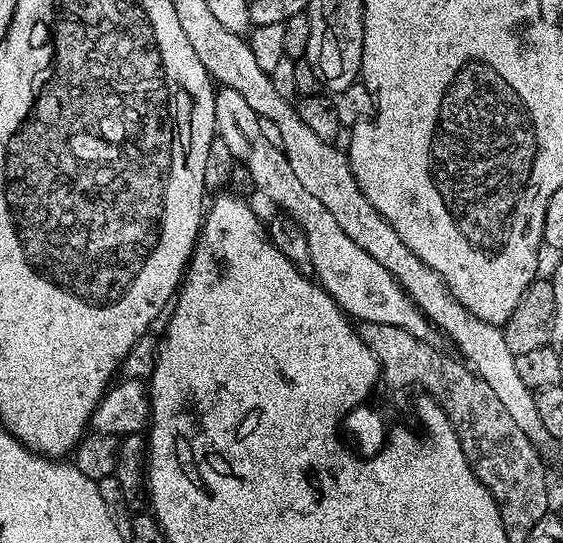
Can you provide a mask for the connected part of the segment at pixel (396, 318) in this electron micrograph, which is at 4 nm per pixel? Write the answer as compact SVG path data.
M219 89L214 96L216 104L216 124L214 125L217 137L227 144L229 151L239 167L250 173L254 186L270 202L279 206L278 210L296 222L307 237L308 252L310 253L309 269L319 286L322 286L336 300L336 304L351 319L359 323L392 324L392 328L404 328L416 340L431 341L436 334L436 327L426 315L418 309L418 305L407 296L406 291L398 284L377 260L372 260L340 223L332 217L332 212L300 184L296 172L292 172L292 164L288 164L286 155L279 147L268 144L264 132L260 132L260 118L245 102L240 92Z

